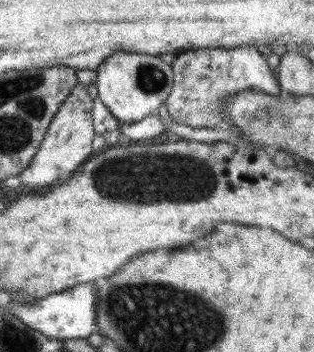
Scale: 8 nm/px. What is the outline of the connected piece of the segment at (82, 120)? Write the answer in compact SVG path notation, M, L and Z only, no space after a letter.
M78 83L68 99L64 99L62 107L56 111L47 135L44 136L38 151L28 167L20 173L20 181L24 190L46 189L53 184L68 179L90 157L92 140L95 131L93 126L93 99L88 94L86 86Z

